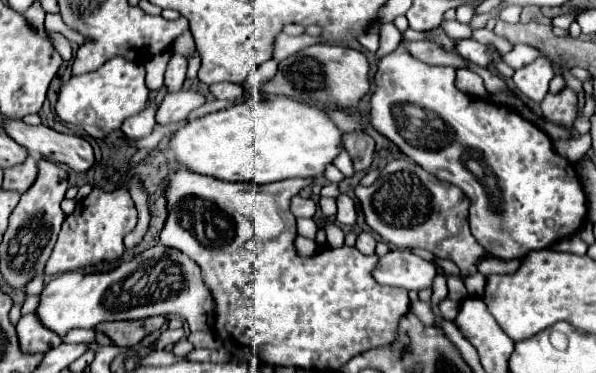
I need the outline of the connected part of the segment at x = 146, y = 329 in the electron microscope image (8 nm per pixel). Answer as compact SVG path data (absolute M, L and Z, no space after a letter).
M147 317L137 321L111 321L111 323L99 323L95 331L107 335L117 347L133 347L143 337L155 333L165 323L165 317Z

